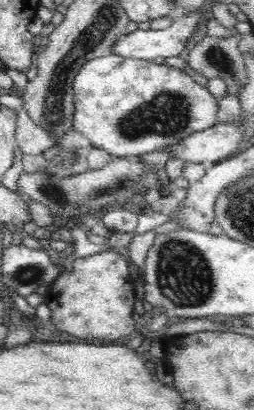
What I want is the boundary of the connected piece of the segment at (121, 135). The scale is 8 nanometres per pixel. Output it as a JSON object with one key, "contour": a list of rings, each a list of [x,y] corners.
{"contour":[[[106,54],[87,61],[73,82],[75,113],[73,130],[88,139],[93,148],[100,148],[112,157],[139,157],[160,152],[185,141],[189,135],[218,124],[218,102],[207,88],[198,85],[184,71],[163,61],[134,59],[118,54]]]}

